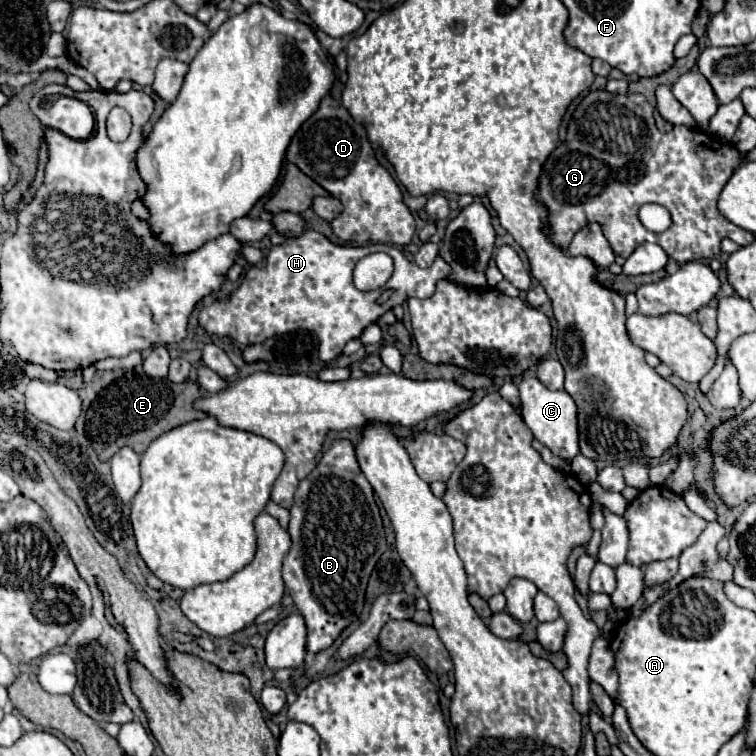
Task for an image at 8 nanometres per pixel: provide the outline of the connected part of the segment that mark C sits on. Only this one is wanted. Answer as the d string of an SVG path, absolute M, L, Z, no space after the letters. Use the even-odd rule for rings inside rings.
M524 377L518 385L520 403L522 403L522 417L532 431L534 439L546 445L554 455L564 457L570 461L578 449L578 423L576 423L576 405L566 391L550 391L544 387L536 377Z

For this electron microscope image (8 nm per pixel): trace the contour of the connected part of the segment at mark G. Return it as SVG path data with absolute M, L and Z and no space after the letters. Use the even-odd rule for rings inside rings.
M590 91L582 103L576 107L572 121L568 125L566 141L556 147L542 169L538 199L550 209L550 233L552 241L568 249L574 233L590 221L598 221L610 241L616 255L628 257L640 243L658 243L668 257L678 263L688 263L696 259L712 259L720 253L720 241L724 237L738 245L750 245L754 233L740 229L730 223L716 209L716 199L732 177L732 173L744 163L744 153L732 143L722 143L710 137L706 131L690 129L686 125L676 125L672 131L660 131L654 121L654 107L642 95L610 95L608 91ZM644 203L660 203L672 215L672 225L664 233L650 233L638 221L638 207Z

